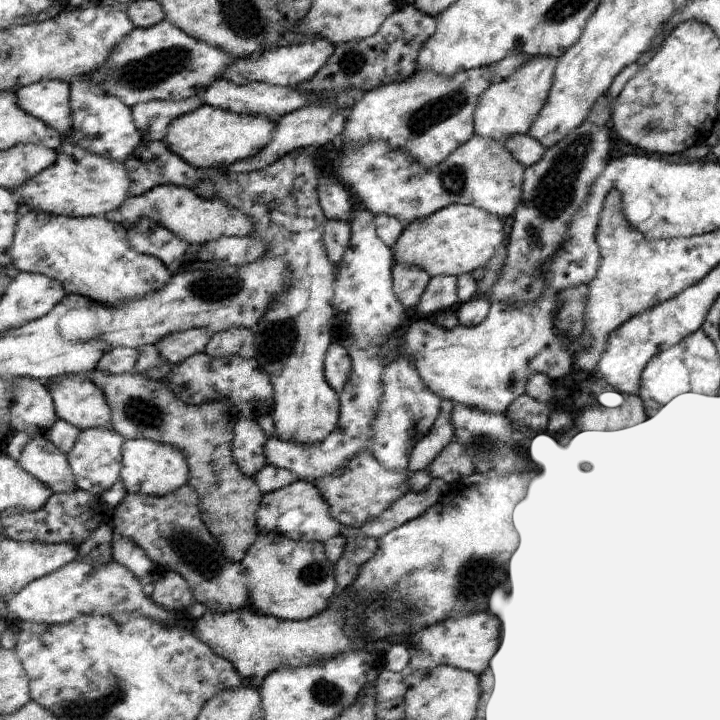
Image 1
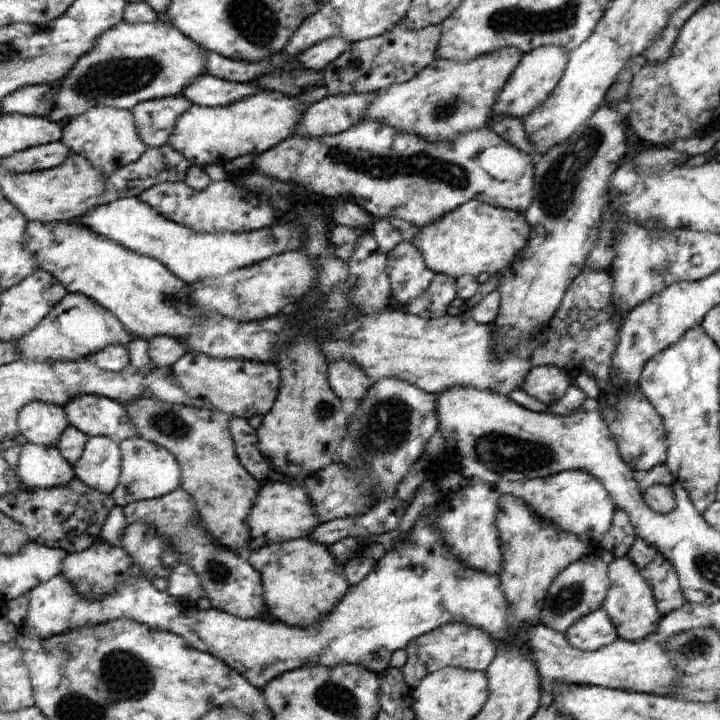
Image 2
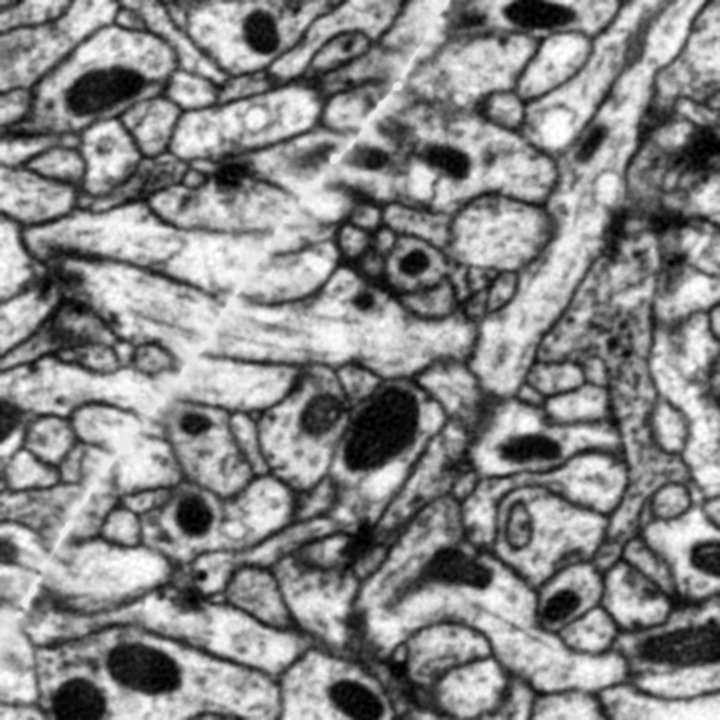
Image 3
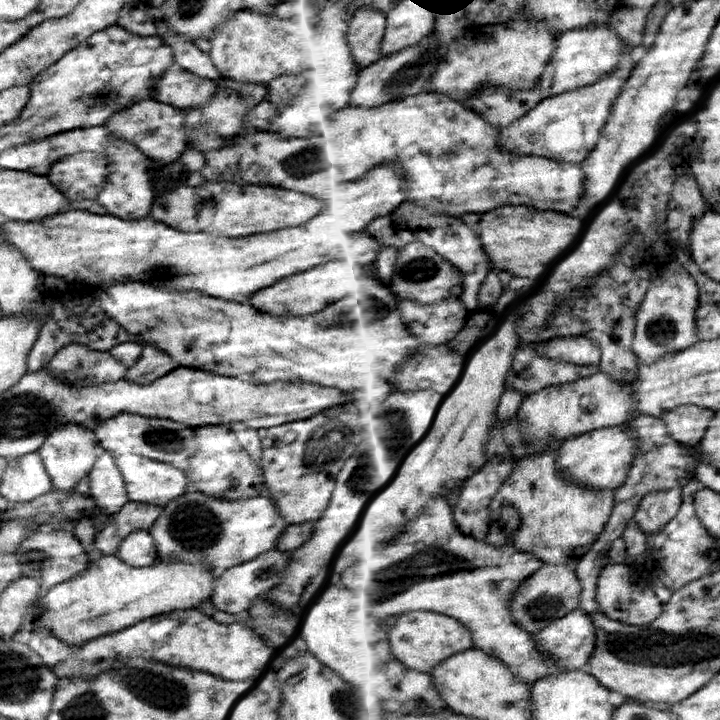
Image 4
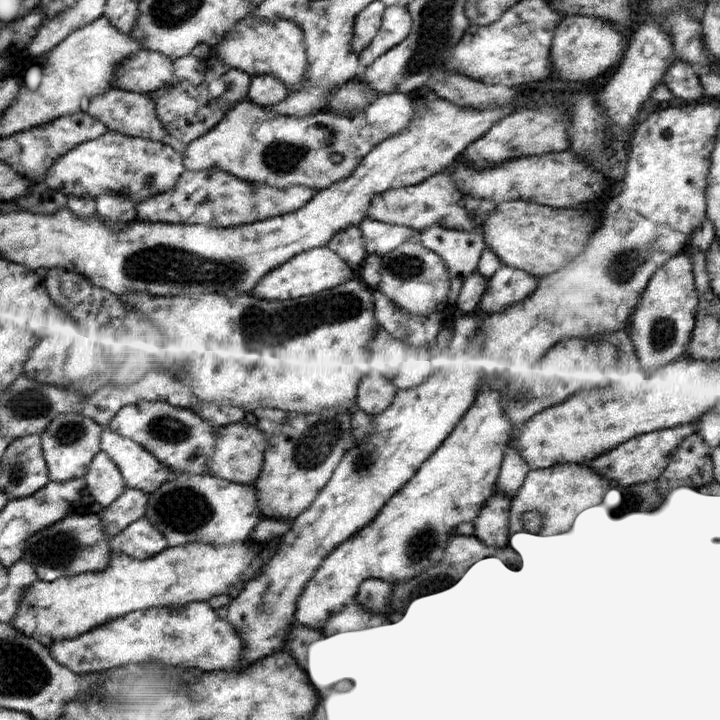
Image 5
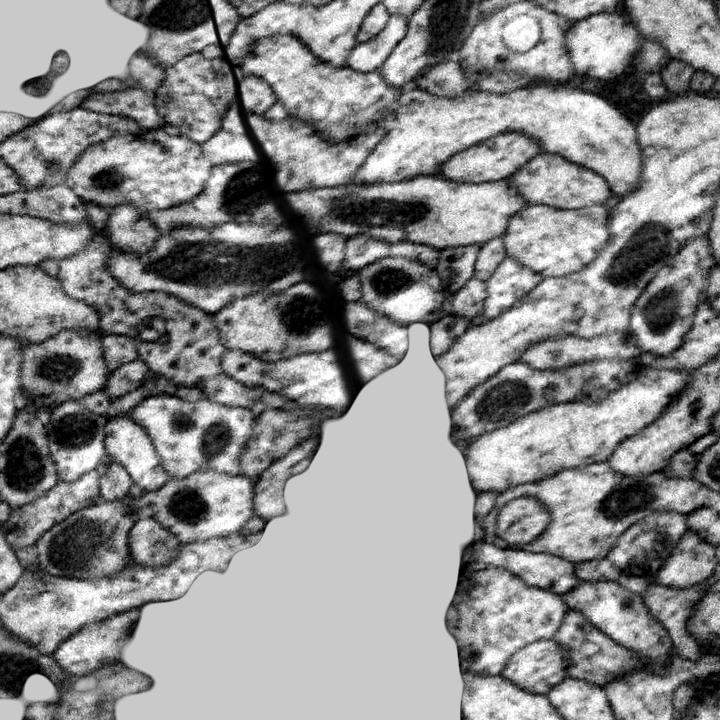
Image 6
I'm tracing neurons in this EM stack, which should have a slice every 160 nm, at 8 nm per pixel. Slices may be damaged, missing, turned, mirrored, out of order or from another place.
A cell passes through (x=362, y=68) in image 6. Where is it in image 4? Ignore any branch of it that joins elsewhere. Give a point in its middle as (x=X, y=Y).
(x=412, y=20)

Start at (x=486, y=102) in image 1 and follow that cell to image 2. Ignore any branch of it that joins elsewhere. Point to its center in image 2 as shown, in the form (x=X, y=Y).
(x=540, y=71)

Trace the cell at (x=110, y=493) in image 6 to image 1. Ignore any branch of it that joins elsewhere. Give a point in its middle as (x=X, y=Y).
(x=97, y=461)

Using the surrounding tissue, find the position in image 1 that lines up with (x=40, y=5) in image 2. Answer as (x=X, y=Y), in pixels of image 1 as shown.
(x=40, y=5)

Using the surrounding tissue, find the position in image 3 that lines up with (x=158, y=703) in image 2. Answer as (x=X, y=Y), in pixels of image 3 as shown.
(x=162, y=698)

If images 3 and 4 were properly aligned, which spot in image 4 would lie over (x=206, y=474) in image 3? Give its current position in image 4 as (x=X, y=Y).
(x=213, y=493)

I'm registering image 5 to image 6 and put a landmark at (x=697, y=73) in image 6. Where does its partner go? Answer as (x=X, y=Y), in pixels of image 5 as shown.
(x=696, y=71)

